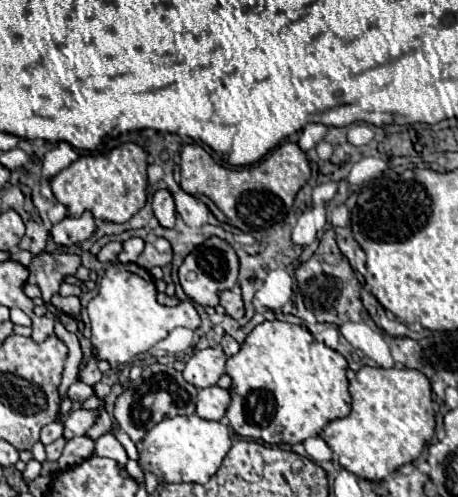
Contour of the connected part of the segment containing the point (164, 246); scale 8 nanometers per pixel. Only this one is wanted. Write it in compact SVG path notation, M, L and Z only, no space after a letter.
M157 237L155 241L145 243L145 249L143 249L143 253L139 255L137 265L145 267L145 269L151 269L151 267L155 267L155 265L165 267L165 265L171 263L171 257L173 257L173 253L171 253L171 243L169 243L167 239L163 239L163 237Z

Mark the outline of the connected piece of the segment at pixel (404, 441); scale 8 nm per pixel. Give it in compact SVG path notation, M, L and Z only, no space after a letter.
M361 367L355 373L355 379L349 385L351 393L351 413L345 419L335 419L327 423L321 437L333 449L335 461L339 461L347 471L355 473L359 479L381 481L399 467L413 463L425 445L435 435L435 409L433 409L433 391L429 379L415 369L383 369L383 367Z

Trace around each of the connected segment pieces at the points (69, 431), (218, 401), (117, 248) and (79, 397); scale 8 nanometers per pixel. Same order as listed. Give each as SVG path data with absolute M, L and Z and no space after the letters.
M73 409L67 417L63 417L65 425L65 439L85 435L99 419L99 409Z
M207 387L207 389L199 389L197 395L197 415L201 419L213 419L219 421L227 407L231 405L231 395L227 389L221 387Z
M119 241L107 243L107 245L99 251L97 259L103 261L103 263L115 263L115 261L117 261L117 255L121 253L121 249L123 249L123 243L119 243Z
M77 381L77 383L73 383L73 385L69 387L69 397L71 397L73 401L83 403L83 401L87 401L87 399L93 397L93 395L95 395L93 387L91 387L91 385L85 385L83 381Z

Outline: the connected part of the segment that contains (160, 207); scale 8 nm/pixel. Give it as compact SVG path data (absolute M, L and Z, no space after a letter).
M157 191L153 195L153 213L163 227L167 229L175 227L175 203L169 191Z

